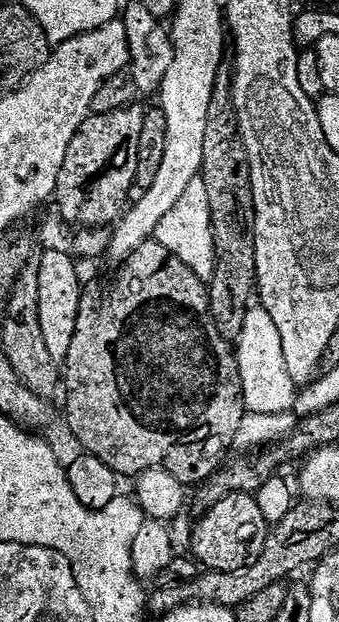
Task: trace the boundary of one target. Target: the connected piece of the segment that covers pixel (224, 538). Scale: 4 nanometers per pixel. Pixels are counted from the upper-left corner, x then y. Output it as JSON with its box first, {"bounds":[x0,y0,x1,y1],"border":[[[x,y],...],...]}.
{"bounds":[191,491,267,571],"border":[[[237,491],[223,497],[223,501],[215,504],[210,511],[204,512],[200,518],[193,531],[191,555],[202,568],[211,571],[234,571],[253,562],[263,549],[267,524],[252,494]]]}

